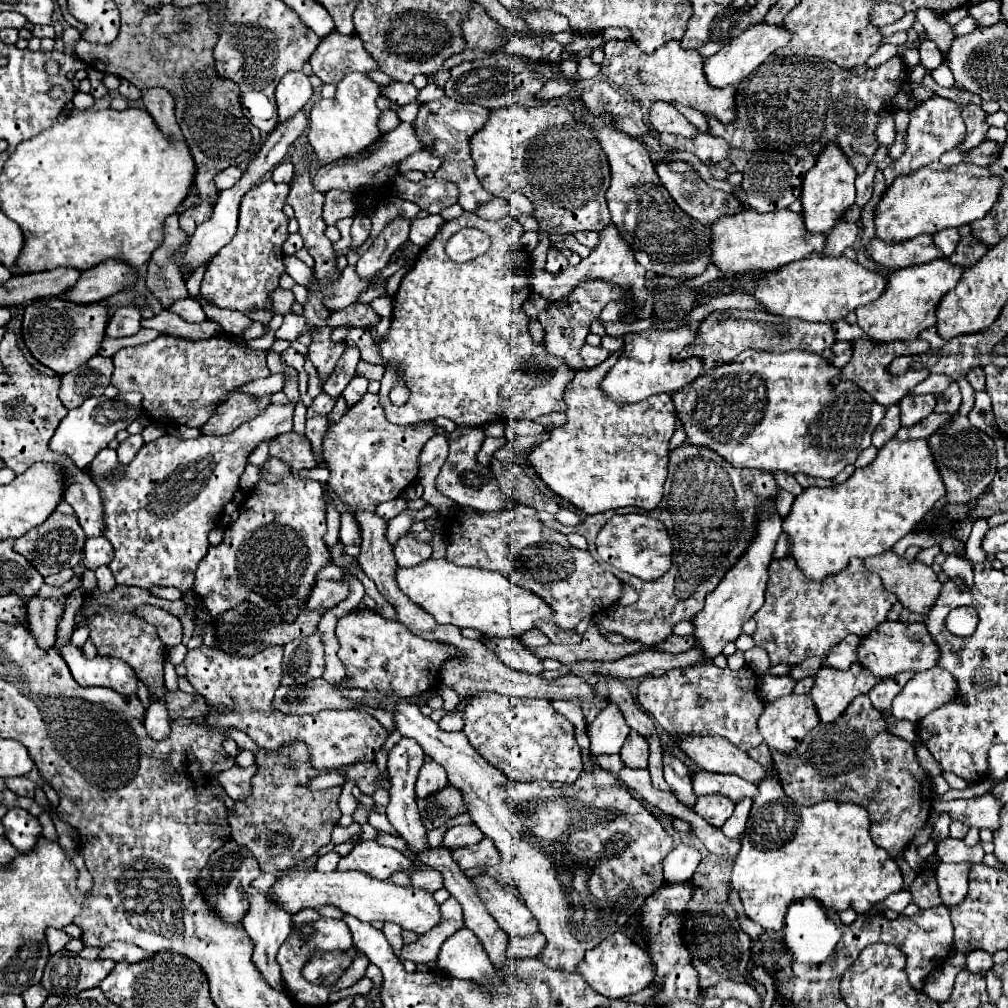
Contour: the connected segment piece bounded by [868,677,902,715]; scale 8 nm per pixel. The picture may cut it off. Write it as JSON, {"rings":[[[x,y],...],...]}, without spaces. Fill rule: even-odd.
{"rings":[[[884,677],[878,685],[872,687],[872,693],[868,693],[872,705],[880,711],[880,713],[888,713],[890,715],[890,705],[892,699],[896,697],[896,693],[900,693],[900,685],[892,679],[892,677]]]}

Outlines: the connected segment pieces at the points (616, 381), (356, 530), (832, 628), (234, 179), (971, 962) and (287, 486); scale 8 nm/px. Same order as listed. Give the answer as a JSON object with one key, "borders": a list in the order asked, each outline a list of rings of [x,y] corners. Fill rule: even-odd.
{"borders":[[[[678,327],[674,331],[650,329],[642,333],[624,335],[624,353],[618,357],[618,363],[608,371],[602,381],[602,389],[612,401],[634,403],[648,399],[658,393],[672,393],[688,383],[692,383],[700,373],[704,373],[704,361],[698,357],[678,359],[674,357],[676,349],[684,349],[694,341],[696,333],[690,327]]],[[[350,513],[340,515],[340,541],[344,545],[360,545],[360,527]]],[[[782,557],[770,565],[766,603],[754,613],[758,627],[752,637],[758,647],[768,651],[772,665],[796,665],[814,655],[826,657],[850,633],[864,637],[886,619],[886,613],[896,601],[896,595],[882,587],[880,577],[864,569],[862,559],[852,559],[848,569],[836,573],[836,577],[808,581],[792,557]]],[[[228,167],[228,169],[224,169],[222,173],[218,173],[218,175],[214,177],[214,179],[216,179],[216,187],[218,187],[220,191],[224,191],[224,189],[236,185],[242,175],[244,175],[244,171],[242,171],[240,167]]],[[[976,949],[976,951],[968,953],[968,959],[966,959],[966,969],[968,969],[970,973],[980,973],[980,975],[986,975],[986,973],[990,971],[990,967],[992,967],[992,965],[994,965],[992,955],[988,955],[986,951]]],[[[268,457],[268,459],[264,461],[264,465],[260,465],[260,481],[258,481],[258,483],[256,483],[256,487],[246,495],[246,501],[240,505],[240,515],[238,515],[236,523],[234,523],[234,525],[230,525],[230,527],[226,529],[226,533],[224,533],[224,541],[222,541],[220,545],[216,545],[216,547],[210,547],[210,549],[208,549],[208,555],[200,561],[200,565],[198,565],[198,569],[196,569],[194,593],[198,595],[200,603],[202,603],[202,605],[212,613],[212,617],[216,617],[218,613],[222,613],[222,611],[226,611],[226,609],[232,609],[232,607],[236,607],[238,603],[242,603],[244,599],[248,599],[248,601],[256,603],[258,607],[278,605],[278,607],[282,609],[284,619],[286,619],[286,621],[292,621],[292,619],[296,617],[298,609],[302,607],[302,601],[306,601],[306,599],[308,599],[308,593],[310,593],[310,589],[312,589],[312,587],[314,587],[314,583],[316,583],[316,573],[318,573],[324,565],[328,565],[328,563],[330,563],[330,551],[328,551],[328,547],[326,547],[326,545],[324,545],[324,541],[322,541],[322,537],[324,537],[324,529],[326,529],[324,487],[322,487],[318,481],[296,477],[296,475],[294,475],[294,469],[292,469],[290,465],[286,465],[284,461],[280,461],[280,459],[276,459],[276,457]],[[266,473],[268,473],[268,475],[276,475],[276,477],[278,477],[278,481],[276,481],[276,483],[270,483],[270,481],[264,477]]]]}

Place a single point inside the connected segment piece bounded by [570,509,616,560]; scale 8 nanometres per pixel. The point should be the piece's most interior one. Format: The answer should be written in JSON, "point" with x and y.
{"point":[592,524]}

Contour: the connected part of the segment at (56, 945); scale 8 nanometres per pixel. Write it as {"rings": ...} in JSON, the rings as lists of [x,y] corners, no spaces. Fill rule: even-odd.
{"rings":[[[48,929],[48,931],[46,931],[46,939],[48,939],[50,955],[54,955],[54,953],[58,953],[60,949],[64,949],[64,945],[70,941],[70,935],[66,935],[62,929]]]}

